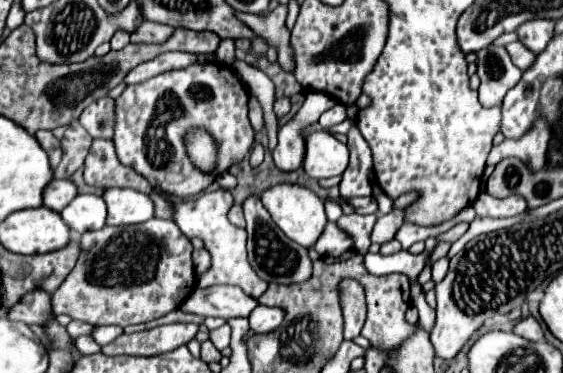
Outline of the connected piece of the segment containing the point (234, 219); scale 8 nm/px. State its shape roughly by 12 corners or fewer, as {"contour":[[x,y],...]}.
{"contour":[[235,203],[228,213],[229,221],[245,228],[241,204]]}

